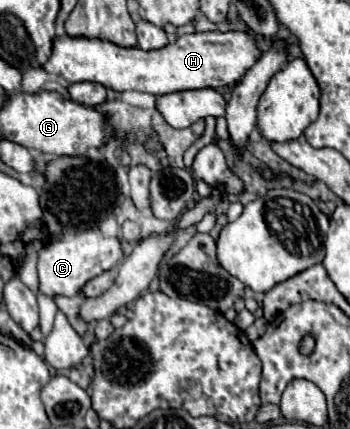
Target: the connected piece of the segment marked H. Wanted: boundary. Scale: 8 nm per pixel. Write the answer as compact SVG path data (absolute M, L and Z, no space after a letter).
M206 31L182 35L156 51L142 51L138 47L118 47L110 41L86 37L56 37L52 57L44 65L46 71L58 73L70 83L98 81L114 91L142 91L152 95L166 95L190 89L218 89L236 85L248 69L262 57L254 35L248 31Z

